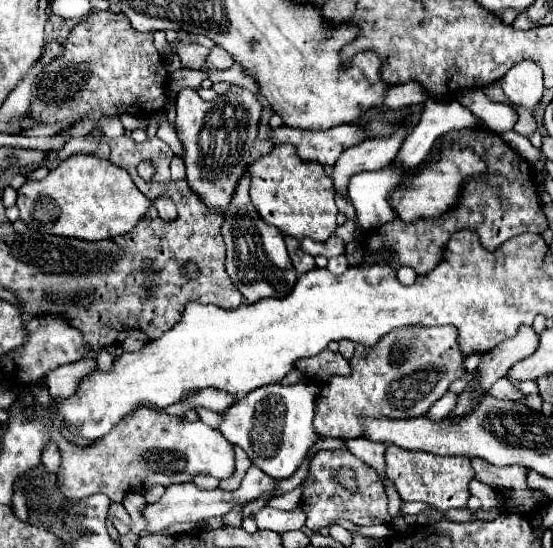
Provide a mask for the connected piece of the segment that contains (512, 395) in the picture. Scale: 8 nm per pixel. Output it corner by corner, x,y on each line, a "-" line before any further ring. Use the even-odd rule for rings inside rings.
507,377
499,379
487,393
493,395
493,397
499,397
499,399
511,399
511,401
521,401
521,399
523,399
523,393
519,393
519,391
511,385
511,381
509,381

